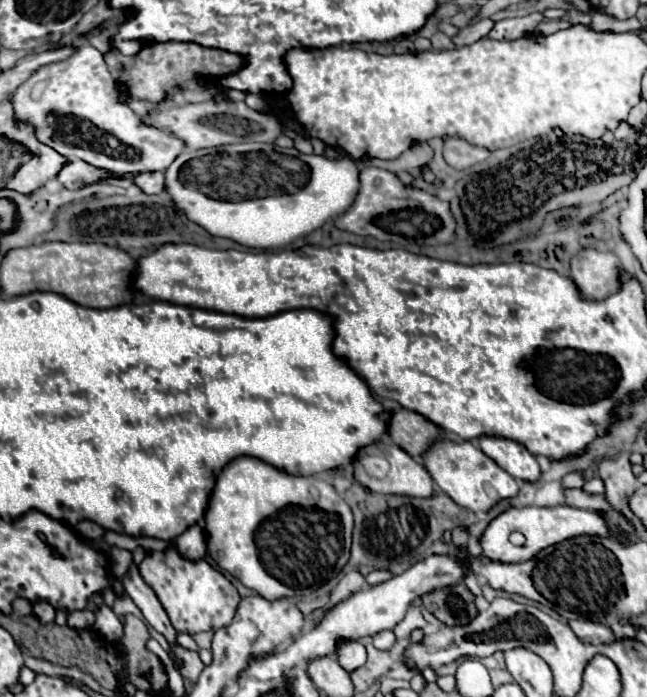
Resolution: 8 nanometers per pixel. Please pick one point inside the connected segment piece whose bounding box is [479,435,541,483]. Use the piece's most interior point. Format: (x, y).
(516, 460)

